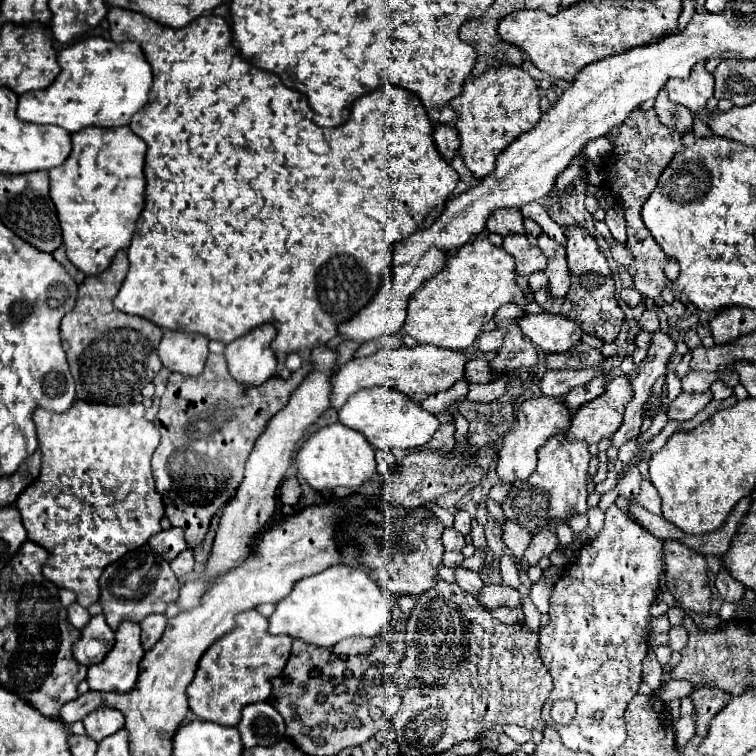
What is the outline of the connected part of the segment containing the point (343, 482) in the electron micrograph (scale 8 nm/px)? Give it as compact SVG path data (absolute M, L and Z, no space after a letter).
M340 422L318 428L312 432L306 442L300 446L296 454L296 468L298 476L308 482L308 486L316 492L334 490L334 488L360 488L368 480L372 480L376 472L374 448L364 440L364 436Z

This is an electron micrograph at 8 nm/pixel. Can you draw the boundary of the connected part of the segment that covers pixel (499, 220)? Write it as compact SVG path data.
M500 208L496 212L492 212L492 216L486 222L486 228L494 234L500 236L508 236L508 234L522 234L524 226L522 226L522 212L520 208Z

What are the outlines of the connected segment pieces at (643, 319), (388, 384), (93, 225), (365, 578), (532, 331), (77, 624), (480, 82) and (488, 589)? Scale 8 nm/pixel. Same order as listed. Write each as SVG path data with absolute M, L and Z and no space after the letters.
M646 310L642 316L640 316L640 326L642 330L646 332L658 332L660 330L660 320L658 320L658 314L652 312L652 310Z
M414 346L414 348L398 348L398 350L382 350L368 358L354 358L348 364L344 364L330 380L332 384L332 396L330 406L334 410L340 410L344 402L356 394L362 388L392 388L402 394L406 394L414 402L422 402L428 396L448 390L456 380L464 378L464 366L468 358L462 352L456 350L444 350L438 346Z
M128 126L124 128L84 128L72 136L72 152L60 168L52 168L50 176L50 198L58 212L58 222L64 236L64 248L68 260L76 264L86 276L104 272L118 250L130 246L136 220L144 208L144 158L146 144Z
M334 564L294 584L292 592L276 604L274 614L268 618L268 634L286 634L318 648L332 648L344 638L378 636L390 622L390 610L390 600L368 574L352 566Z
M526 314L520 328L546 354L568 352L582 338L582 328L560 314Z
M72 604L72 606L68 606L68 620L72 622L74 628L82 630L82 628L86 626L86 622L90 620L90 614L88 614L88 610L82 608L80 604Z
M518 66L490 68L482 76L466 80L462 94L452 100L452 108L458 112L456 128L462 140L460 154L476 178L486 178L494 170L498 154L520 134L532 130L542 116L538 82Z
M490 584L480 590L480 602L484 602L488 608L496 608L496 606L520 608L520 592L510 586Z

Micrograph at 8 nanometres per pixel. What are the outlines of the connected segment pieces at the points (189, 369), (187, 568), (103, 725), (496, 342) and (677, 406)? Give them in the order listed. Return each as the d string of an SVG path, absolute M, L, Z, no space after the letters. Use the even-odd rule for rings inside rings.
M164 330L162 342L158 344L158 356L164 368L170 372L180 372L186 376L198 376L204 370L204 360L208 356L208 338L200 334L188 334L178 330Z
M188 548L188 550L180 552L180 554L170 562L170 566L172 566L172 570L174 570L174 574L176 574L178 578L182 578L182 576L186 576L188 572L192 572L192 568L194 568L192 550Z
M106 706L94 710L82 722L84 722L86 734L96 742L100 742L106 736L110 736L110 734L118 732L120 728L124 728L124 716L118 714L118 710L106 708Z
M500 330L484 332L478 338L478 348L482 352L498 352L500 346L502 346L502 342L504 342L504 332L500 332Z
M680 392L680 394L666 406L666 410L668 410L668 420L676 420L676 422L690 420L690 418L696 416L710 400L712 400L712 392L706 392L706 394Z

